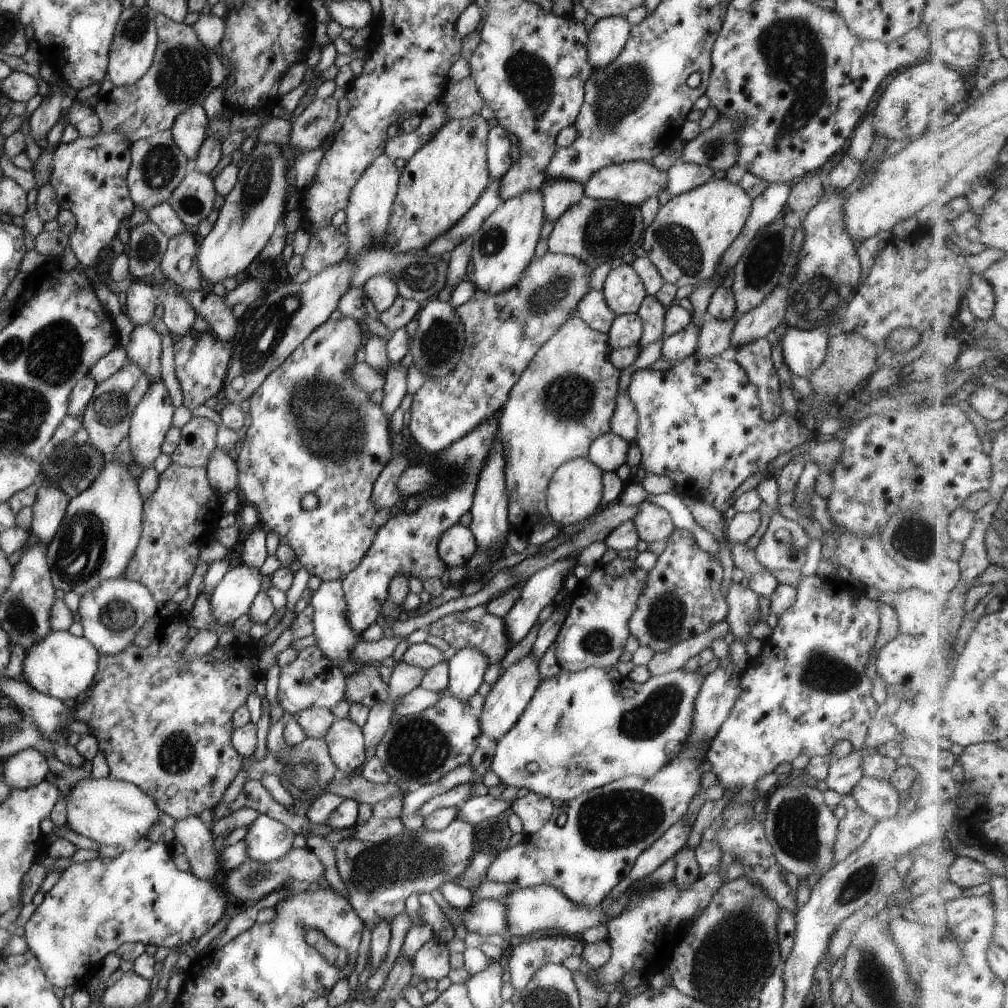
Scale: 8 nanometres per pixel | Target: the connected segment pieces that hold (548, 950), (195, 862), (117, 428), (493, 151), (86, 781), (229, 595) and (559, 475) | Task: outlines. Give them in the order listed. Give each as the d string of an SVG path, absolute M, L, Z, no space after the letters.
M571 935L524 938L509 944L507 970L511 986L521 990L533 973L545 963L561 963L567 956L580 956L583 940Z
M188 815L175 820L174 838L183 846L189 862L189 872L207 881L220 868L219 850L213 847L214 835L199 816Z
M129 362L116 370L109 378L94 386L91 398L81 413L80 423L88 434L88 442L103 456L112 454L115 447L128 433L132 410L150 385L146 372L138 364Z
M499 124L490 127L488 130L485 156L489 184L500 179L512 165L511 159L509 159L509 145L511 143L507 134L506 129Z
M90 776L83 777L80 782L77 781L70 787L67 795L63 796L64 807L66 810L66 825L77 834L94 840L100 845L120 846L123 849L133 846L140 838L145 837L149 827L157 822L157 812L159 811L155 801L137 786L127 781L113 779L107 777L92 778Z
M243 563L229 569L208 598L213 618L219 624L227 624L245 614L259 592L261 576L258 568Z
M575 457L560 464L546 488L546 507L553 524L566 528L593 516L601 505L601 474L587 457Z

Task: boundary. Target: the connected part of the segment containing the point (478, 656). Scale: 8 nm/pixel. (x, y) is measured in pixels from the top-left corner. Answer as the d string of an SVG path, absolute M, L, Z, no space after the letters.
M463 647L451 651L448 661L447 694L467 703L479 684L481 684L485 669L488 665L487 657L477 647Z

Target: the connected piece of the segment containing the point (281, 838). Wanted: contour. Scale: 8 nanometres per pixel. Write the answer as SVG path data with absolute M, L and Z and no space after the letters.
M260 814L248 824L244 836L246 856L259 862L280 859L290 850L294 835L284 824Z

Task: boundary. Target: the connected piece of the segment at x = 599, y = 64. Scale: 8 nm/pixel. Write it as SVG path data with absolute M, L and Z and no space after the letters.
M625 17L598 18L586 36L586 55L592 70L603 68L627 42L631 26Z

